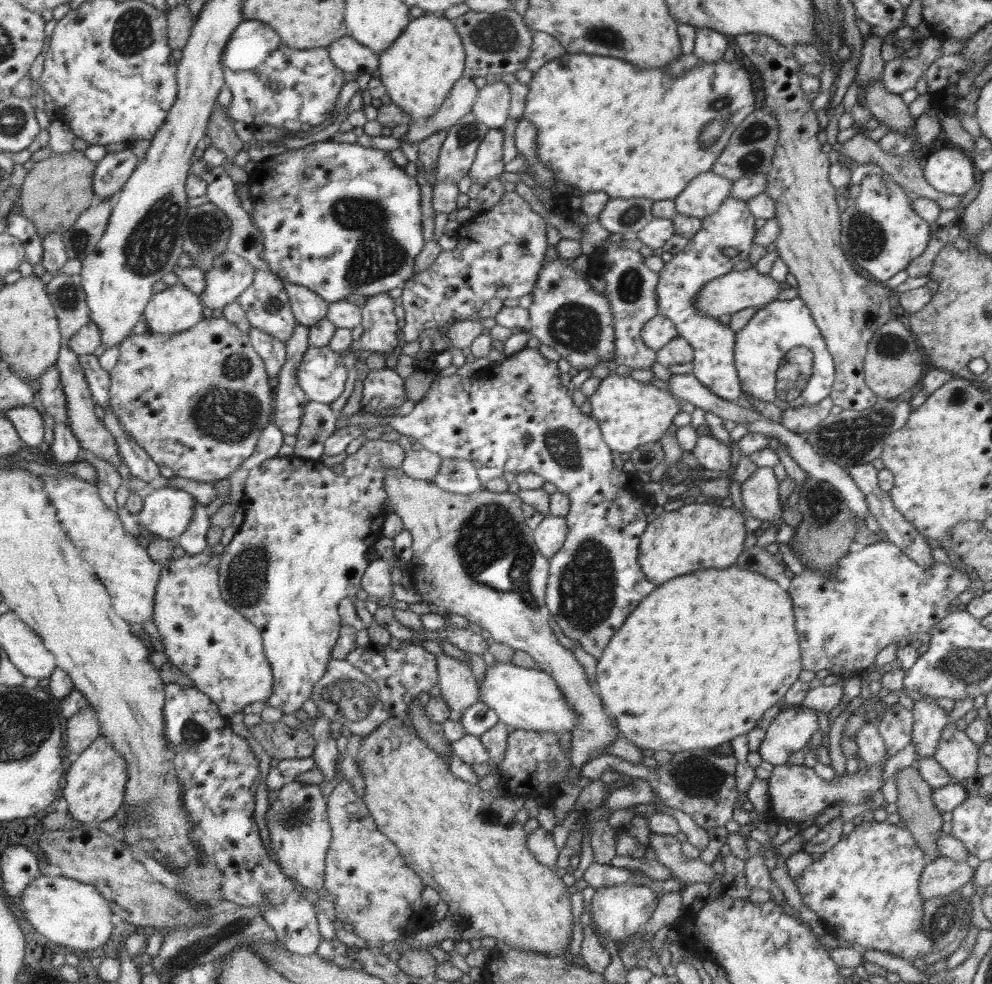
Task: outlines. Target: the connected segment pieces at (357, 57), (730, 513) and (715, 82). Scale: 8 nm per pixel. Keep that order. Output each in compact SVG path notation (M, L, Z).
M346 34L331 42L327 49L332 63L342 71L358 75L377 74L379 56L354 37Z
M711 501L661 507L640 536L638 562L642 572L658 586L684 573L709 568L726 569L736 564L745 549L744 540L749 530L744 521L744 515L736 507L722 507Z
M565 52L558 58L553 58L540 66L533 73L531 81L528 83L529 92L525 99L525 109L523 116L536 125L537 136L537 156L545 166L557 171L557 178L564 181L573 190L578 189L582 194L588 192L604 192L610 198L650 198L653 202L658 200L672 200L678 197L682 190L700 174L709 172L718 161L720 154L727 146L732 133L735 132L739 124L749 114L755 111L756 96L752 88L752 80L746 68L738 58L726 61L724 57L714 62L700 62L694 53L684 54L676 60L674 66L668 66L668 70L638 70L636 66L630 66L618 58L602 58L602 56L590 54L572 54Z

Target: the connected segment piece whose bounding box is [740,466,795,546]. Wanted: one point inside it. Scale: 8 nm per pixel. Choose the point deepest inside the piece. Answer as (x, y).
(760, 493)

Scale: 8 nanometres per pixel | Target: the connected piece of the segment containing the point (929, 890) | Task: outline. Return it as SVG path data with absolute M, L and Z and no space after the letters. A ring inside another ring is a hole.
M938 855L930 860L920 875L920 895L924 901L948 895L971 881L974 873L975 869L967 861L958 862Z

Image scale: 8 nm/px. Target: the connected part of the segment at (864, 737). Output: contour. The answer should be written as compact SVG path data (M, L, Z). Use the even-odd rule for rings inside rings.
M868 720L860 726L855 742L859 748L858 760L863 760L866 765L871 766L886 760L887 750L884 739L878 732L877 720Z

